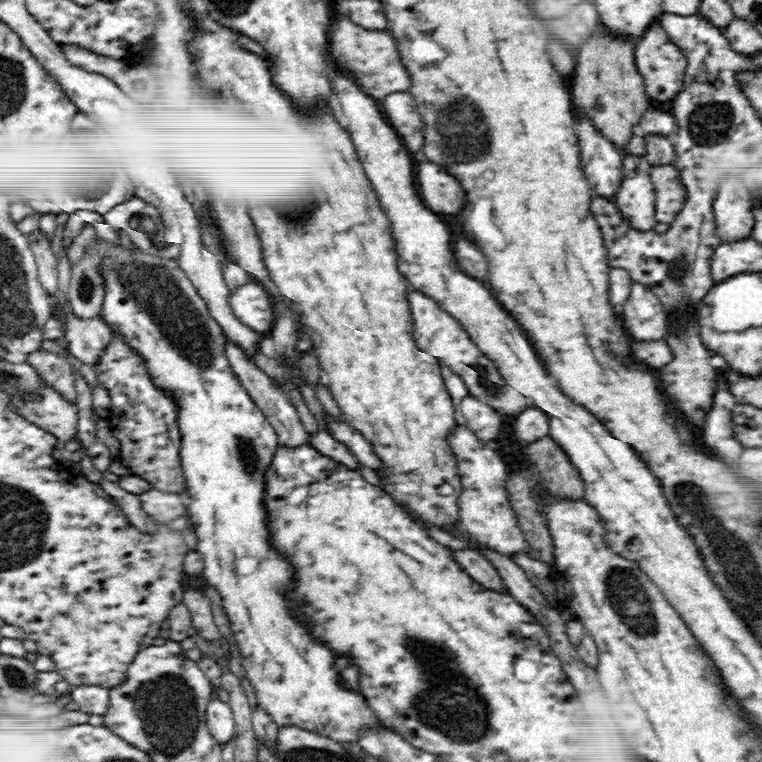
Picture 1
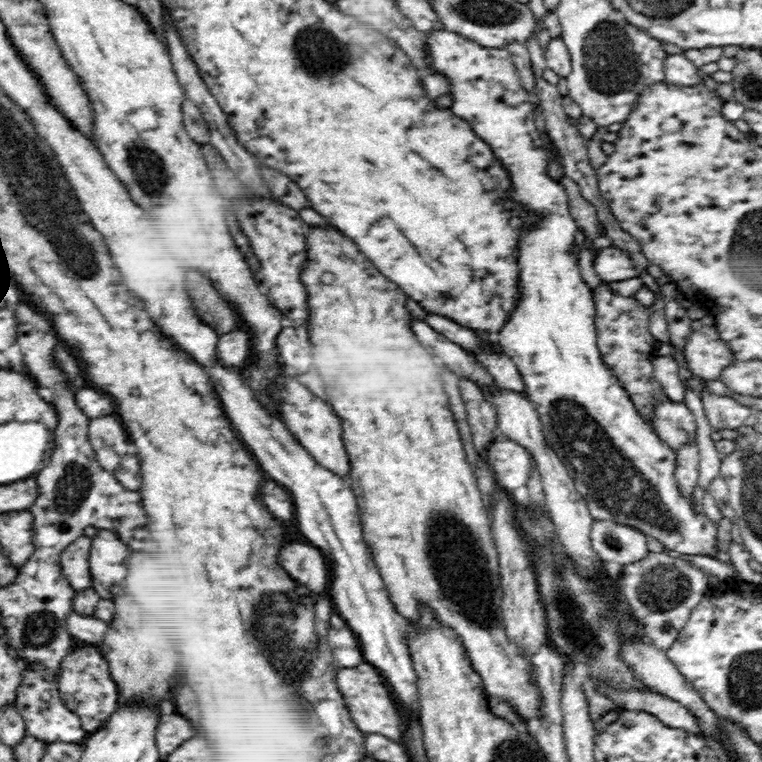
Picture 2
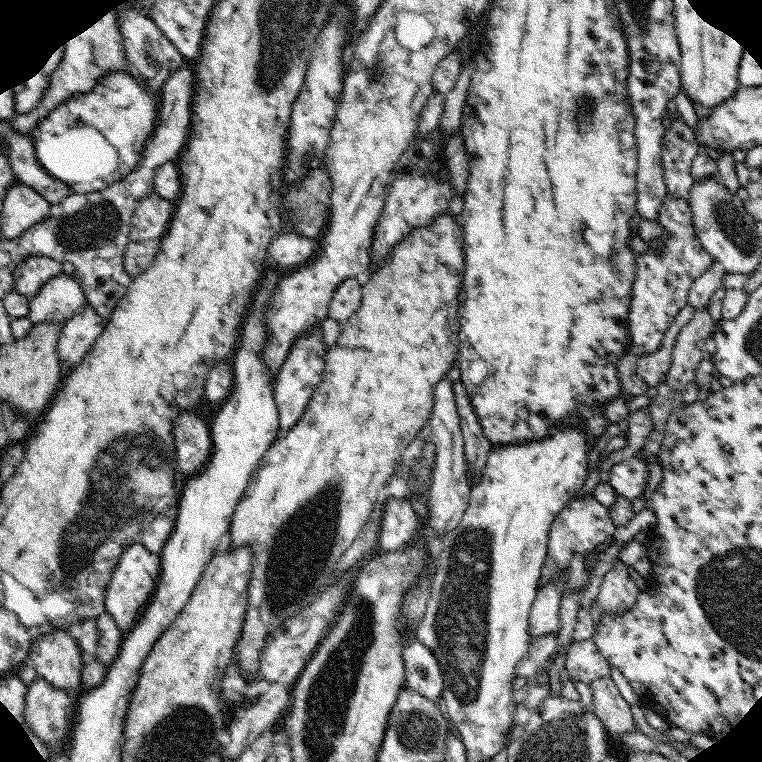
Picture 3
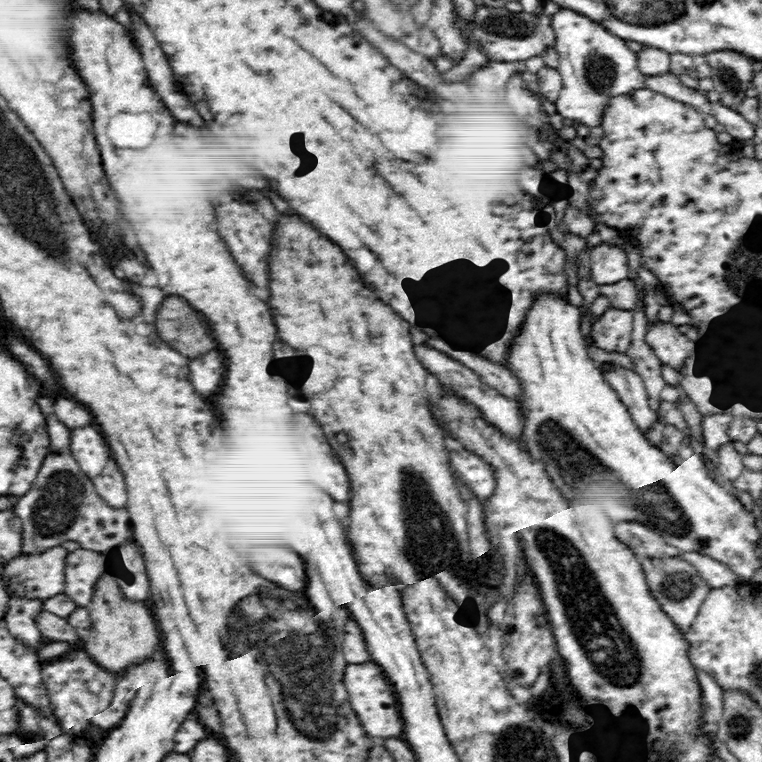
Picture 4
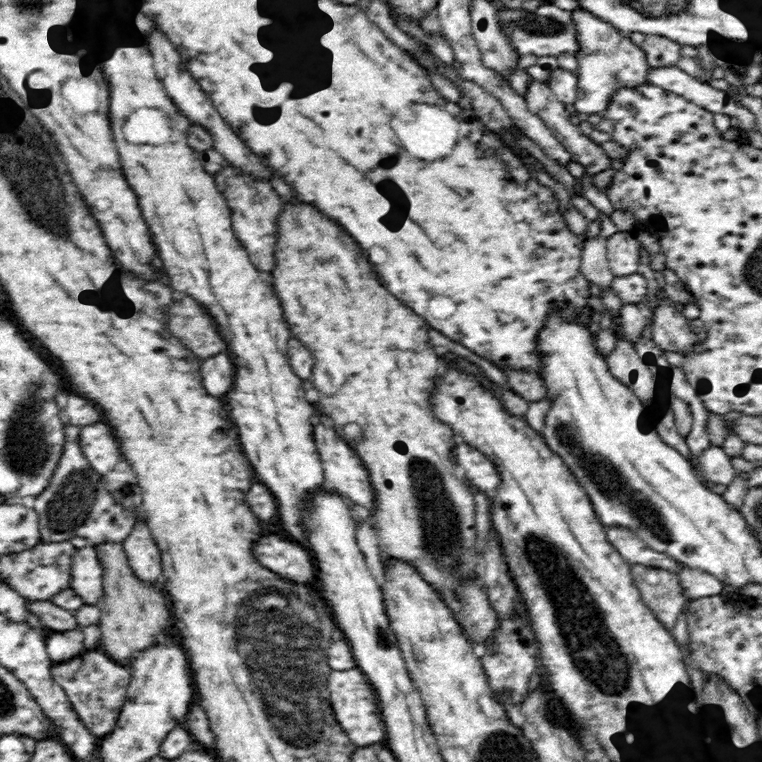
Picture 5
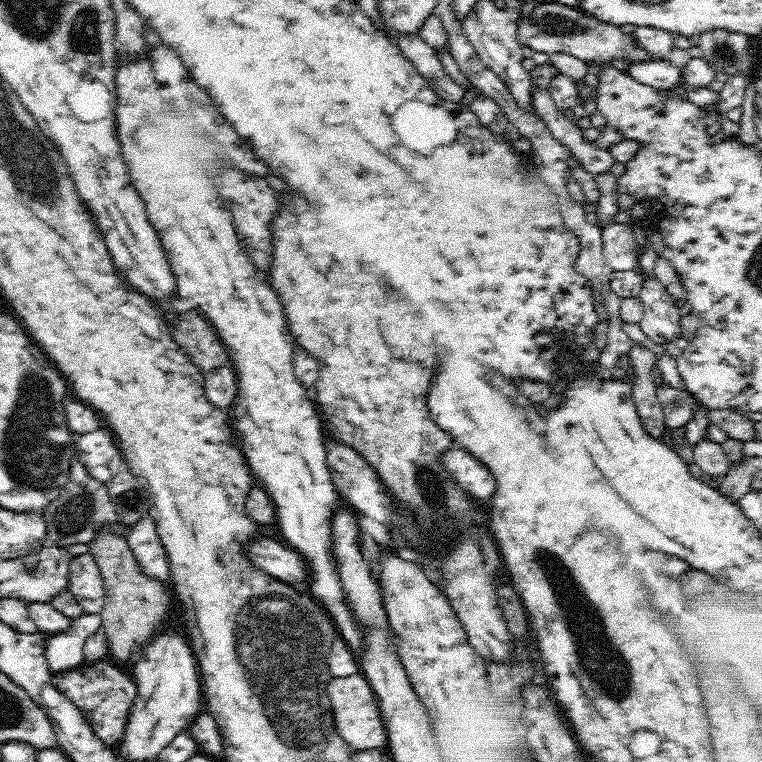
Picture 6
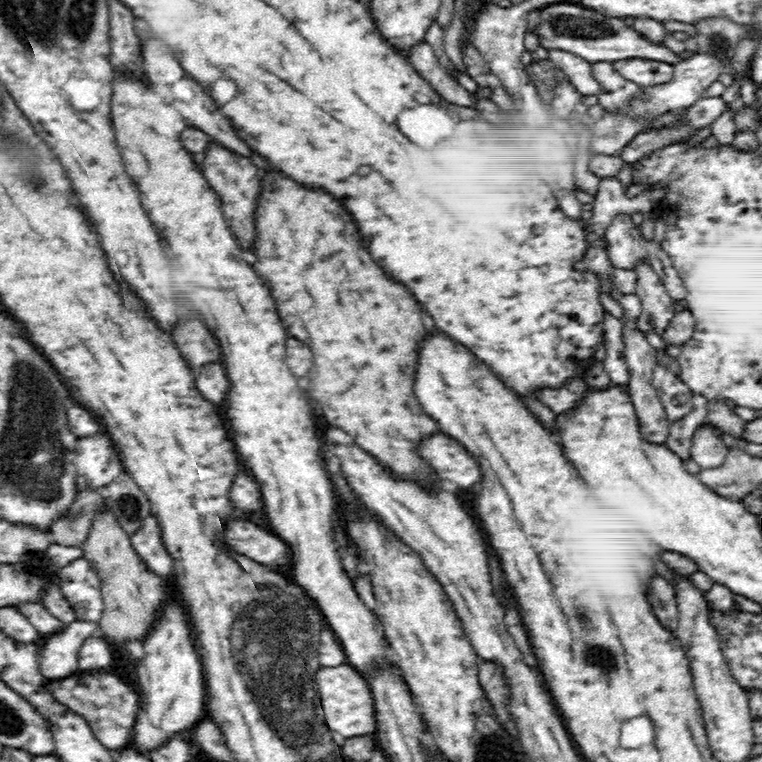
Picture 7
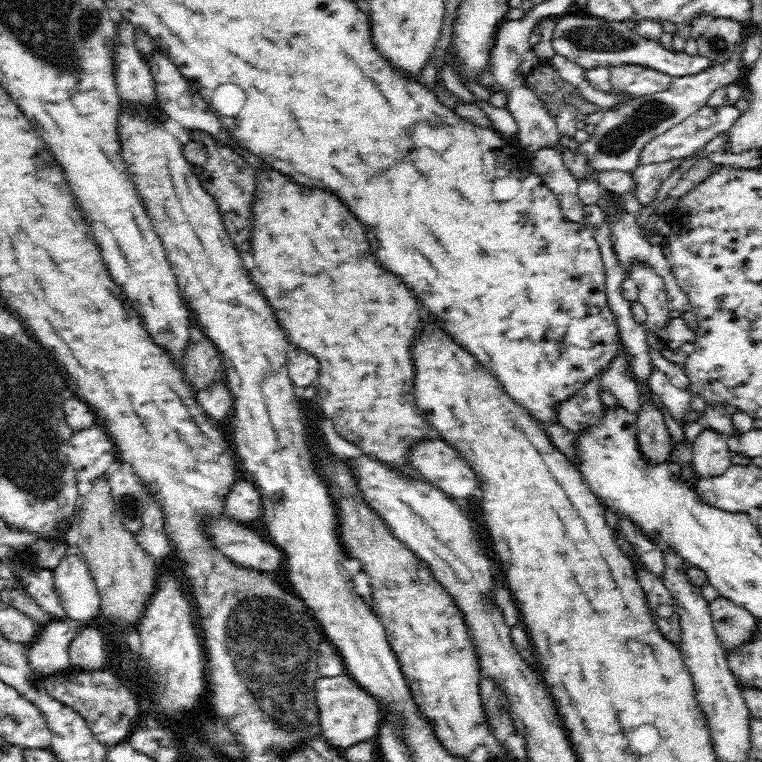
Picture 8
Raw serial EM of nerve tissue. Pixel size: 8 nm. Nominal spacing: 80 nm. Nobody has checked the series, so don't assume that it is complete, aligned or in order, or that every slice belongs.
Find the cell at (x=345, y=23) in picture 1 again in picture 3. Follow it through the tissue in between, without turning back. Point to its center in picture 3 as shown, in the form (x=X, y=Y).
(x=132, y=583)

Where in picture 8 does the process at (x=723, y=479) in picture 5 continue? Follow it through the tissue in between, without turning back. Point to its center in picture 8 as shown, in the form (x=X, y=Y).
(x=712, y=454)

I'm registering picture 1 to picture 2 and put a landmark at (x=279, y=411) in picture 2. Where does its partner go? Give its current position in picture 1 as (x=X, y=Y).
(x=474, y=346)

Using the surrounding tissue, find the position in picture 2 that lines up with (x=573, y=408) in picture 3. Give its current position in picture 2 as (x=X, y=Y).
(x=530, y=257)

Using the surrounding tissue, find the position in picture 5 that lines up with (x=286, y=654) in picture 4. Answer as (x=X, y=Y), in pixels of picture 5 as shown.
(x=273, y=660)

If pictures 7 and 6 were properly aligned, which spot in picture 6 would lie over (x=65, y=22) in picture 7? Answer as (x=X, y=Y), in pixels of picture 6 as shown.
(x=73, y=35)

